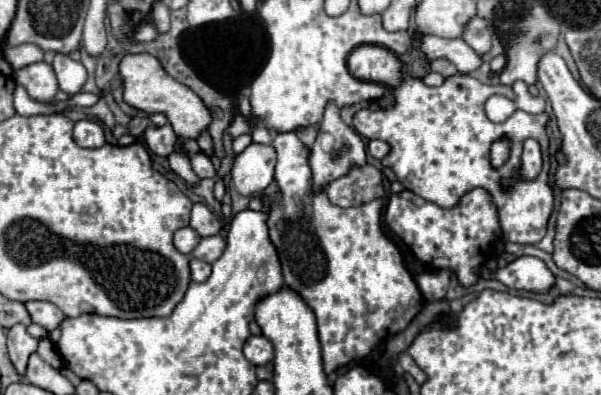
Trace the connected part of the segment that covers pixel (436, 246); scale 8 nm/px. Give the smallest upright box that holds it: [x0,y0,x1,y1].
[385,188,503,288]

